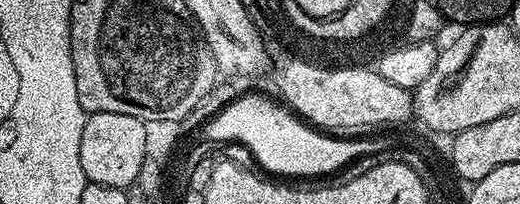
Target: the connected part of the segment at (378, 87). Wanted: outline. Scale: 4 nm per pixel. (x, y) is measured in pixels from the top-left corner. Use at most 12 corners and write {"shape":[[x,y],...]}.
{"shape":[[285,62],[274,88],[320,131],[413,117],[412,90],[363,63]]}

